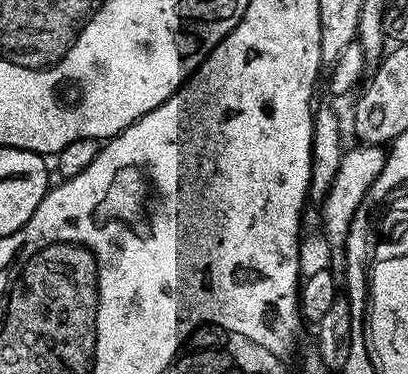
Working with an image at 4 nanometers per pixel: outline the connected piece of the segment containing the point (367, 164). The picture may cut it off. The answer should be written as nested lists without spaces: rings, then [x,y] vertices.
[[[359,144],[357,148],[347,148],[343,152],[340,171],[336,171],[336,175],[330,184],[330,190],[326,193],[326,199],[320,205],[321,232],[326,232],[327,243],[332,248],[338,249],[338,253],[332,254],[330,262],[328,262],[330,272],[335,275],[345,274],[346,254],[342,250],[345,250],[346,247],[350,224],[360,207],[360,203],[368,195],[372,183],[376,183],[380,171],[384,171],[384,163],[386,162],[387,150],[385,148],[363,144]]]

